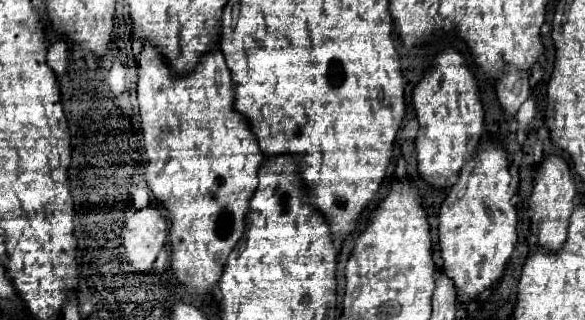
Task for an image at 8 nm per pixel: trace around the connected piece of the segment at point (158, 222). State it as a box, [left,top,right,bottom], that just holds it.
[122,206,168,272]

